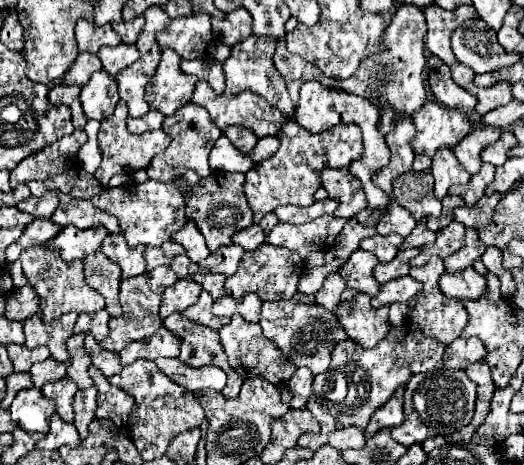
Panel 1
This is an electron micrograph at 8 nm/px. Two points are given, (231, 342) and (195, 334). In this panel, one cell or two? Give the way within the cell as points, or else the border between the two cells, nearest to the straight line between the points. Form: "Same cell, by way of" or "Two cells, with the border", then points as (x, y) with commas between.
Two cells, with the border (218, 332), (222, 349), (227, 355), (229, 364), (236, 370), (236, 373), (240, 374), (243, 382)

